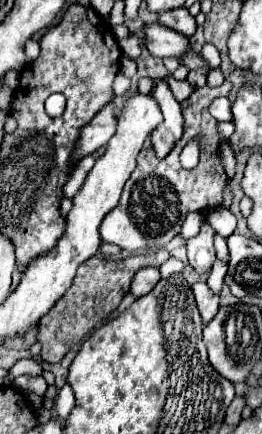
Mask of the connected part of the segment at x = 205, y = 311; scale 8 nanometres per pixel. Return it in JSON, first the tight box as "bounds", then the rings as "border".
{"bounds":[192,282,218,324],"border":[[[194,282],[192,284],[192,292],[196,296],[196,304],[198,304],[198,310],[200,310],[200,316],[202,316],[202,322],[208,324],[216,312],[218,312],[218,294],[214,294],[206,282]]]}

